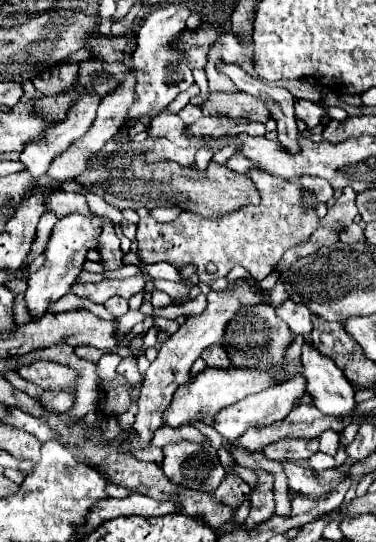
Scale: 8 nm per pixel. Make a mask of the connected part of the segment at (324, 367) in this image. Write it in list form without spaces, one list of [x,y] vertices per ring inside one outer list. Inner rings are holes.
[[[312,344],[302,350],[302,372],[308,378],[308,396],[322,414],[342,416],[350,412],[354,402],[354,386],[344,378],[332,358],[320,354]]]

